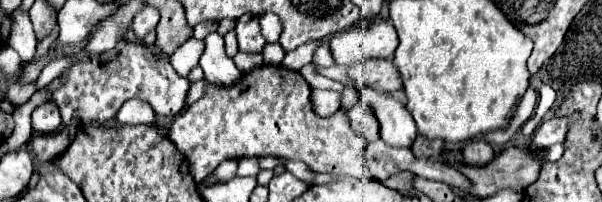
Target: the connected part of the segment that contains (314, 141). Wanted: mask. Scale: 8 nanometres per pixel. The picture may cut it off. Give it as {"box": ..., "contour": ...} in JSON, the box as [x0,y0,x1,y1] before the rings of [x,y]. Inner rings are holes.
{"box":[168,64,372,182],"contour":[[[262,64],[246,74],[240,76],[236,84],[222,86],[206,82],[204,96],[182,110],[168,126],[168,140],[176,144],[180,154],[184,154],[188,168],[192,170],[192,178],[196,182],[202,182],[220,162],[224,160],[240,160],[248,156],[276,156],[276,158],[288,158],[288,160],[302,160],[308,164],[314,172],[328,172],[328,174],[348,174],[360,180],[370,180],[372,174],[368,172],[364,164],[364,146],[366,142],[354,134],[350,128],[346,112],[338,110],[330,118],[322,118],[314,112],[312,100],[310,100],[310,84],[304,80],[300,72],[288,70],[284,66],[274,64]]]}

